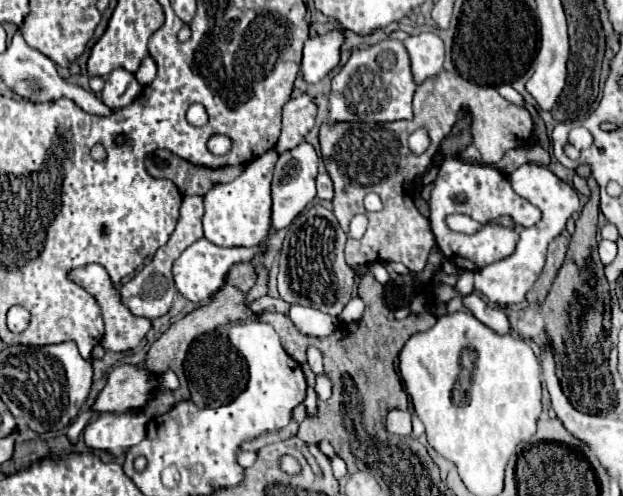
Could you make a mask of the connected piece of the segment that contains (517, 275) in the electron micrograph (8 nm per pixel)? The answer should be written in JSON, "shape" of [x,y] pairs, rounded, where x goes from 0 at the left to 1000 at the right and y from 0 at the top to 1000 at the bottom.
{"shape":[[[841,331],[831,343],[825,343],[819,355],[822,379],[844,399],[851,411],[867,419],[870,440],[860,456],[854,460],[838,460],[835,464],[835,484],[822,508],[822,516],[799,524],[793,532],[783,532],[761,548],[761,585],[774,593],[787,613],[831,613],[841,605],[844,589],[854,581],[860,569],[867,544],[873,540],[873,520],[876,520],[876,496],[905,464],[909,444],[931,419],[928,411],[928,391],[918,375],[902,367],[896,355],[889,355],[880,339],[860,335],[860,331]]]}

